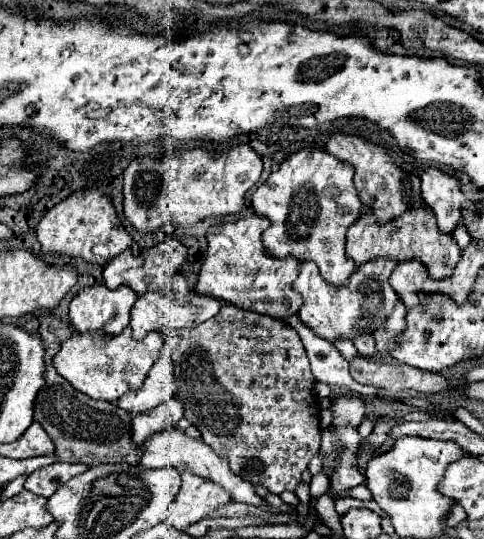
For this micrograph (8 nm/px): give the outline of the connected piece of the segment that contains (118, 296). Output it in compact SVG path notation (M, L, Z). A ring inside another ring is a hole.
M92 286L82 290L72 302L70 302L70 320L74 324L74 328L80 334L88 334L88 332L102 332L106 336L116 336L120 334L128 322L130 322L130 310L134 306L134 302L138 300L138 294L128 290L126 286L120 286L116 290L108 290L106 286Z

